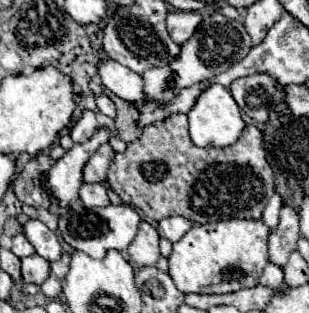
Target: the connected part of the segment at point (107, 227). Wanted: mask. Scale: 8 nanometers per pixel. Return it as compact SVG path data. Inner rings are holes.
M73 205L65 213L61 213L59 231L61 231L61 237L71 247L89 253L95 259L101 259L101 257L105 257L105 251L109 251L109 249L125 251L129 247L129 243L135 239L139 223L141 223L139 213L129 205L119 205L119 207L109 205L109 207L95 207L95 209L87 209L83 205Z

